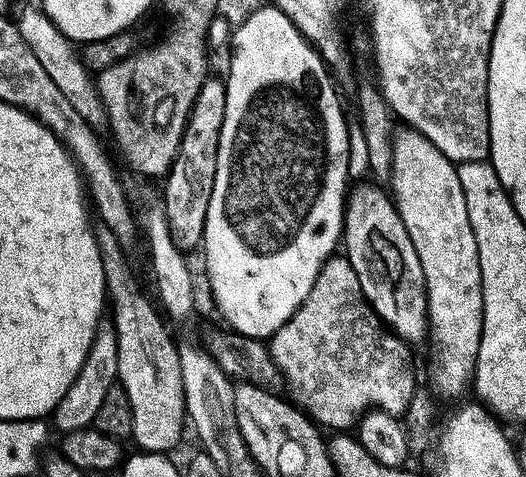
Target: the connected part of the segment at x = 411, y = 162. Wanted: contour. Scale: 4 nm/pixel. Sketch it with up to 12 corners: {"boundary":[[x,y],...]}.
{"boundary":[[414,130],[389,181],[427,283],[431,384],[472,387],[485,294],[459,169]]}

